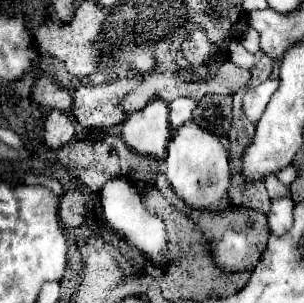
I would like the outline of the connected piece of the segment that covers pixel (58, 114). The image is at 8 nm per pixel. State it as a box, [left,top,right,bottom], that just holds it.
[44,111,74,149]

